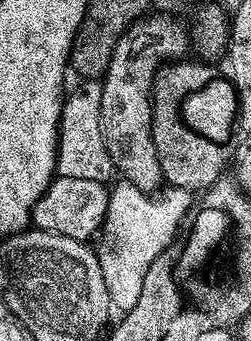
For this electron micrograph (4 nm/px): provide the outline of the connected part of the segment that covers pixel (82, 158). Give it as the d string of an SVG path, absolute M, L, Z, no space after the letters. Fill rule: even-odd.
M82 79L73 93L64 97L61 106L61 127L57 133L57 176L91 178L105 184L115 176L115 156L105 143L101 129L101 80Z

